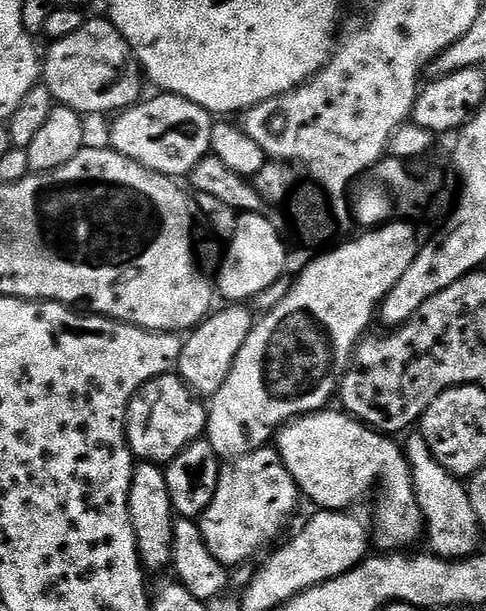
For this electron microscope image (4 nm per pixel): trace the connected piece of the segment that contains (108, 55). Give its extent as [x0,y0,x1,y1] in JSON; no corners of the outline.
[42,19,146,118]

